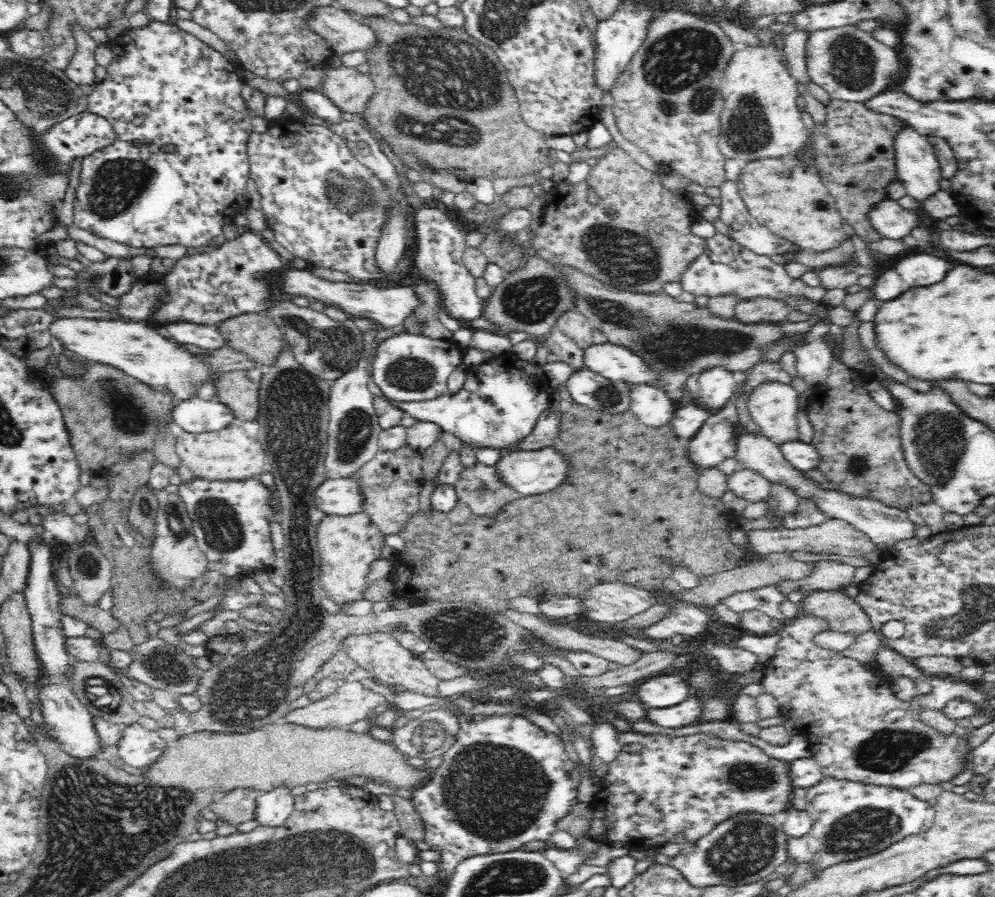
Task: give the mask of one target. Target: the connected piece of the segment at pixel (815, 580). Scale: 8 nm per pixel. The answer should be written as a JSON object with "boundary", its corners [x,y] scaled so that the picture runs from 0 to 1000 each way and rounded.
{"boundary":[[[822,625],[818,635],[807,647],[783,650],[786,661],[794,662],[800,658],[809,661],[819,658],[844,657],[855,648],[859,632],[844,625]]]}

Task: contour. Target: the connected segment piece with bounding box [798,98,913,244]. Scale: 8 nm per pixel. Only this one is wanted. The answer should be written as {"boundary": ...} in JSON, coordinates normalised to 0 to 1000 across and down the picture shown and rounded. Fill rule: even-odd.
{"boundary":[[[834,109],[828,116],[830,132],[826,138],[818,138],[809,155],[814,165],[806,164],[802,174],[826,200],[838,219],[845,242],[854,250],[870,272],[886,268],[876,251],[875,235],[892,222],[892,207],[903,202],[901,193],[901,164],[903,151],[911,143],[918,143],[913,135],[882,125],[868,113],[850,113]]]}

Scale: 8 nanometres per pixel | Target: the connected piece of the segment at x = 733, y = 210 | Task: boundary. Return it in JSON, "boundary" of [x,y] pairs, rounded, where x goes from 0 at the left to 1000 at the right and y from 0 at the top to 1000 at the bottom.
{"boundary":[[[730,200],[723,212],[726,223],[723,243],[736,266],[763,284],[776,285],[802,279],[796,270],[776,261],[760,247],[746,222],[741,203]]]}

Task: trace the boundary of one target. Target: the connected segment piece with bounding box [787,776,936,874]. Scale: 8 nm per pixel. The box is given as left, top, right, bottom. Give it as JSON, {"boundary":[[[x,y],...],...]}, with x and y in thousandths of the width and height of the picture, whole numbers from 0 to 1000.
{"boundary":[[[829,865],[814,878],[810,885],[810,905],[816,913],[816,923],[808,934],[792,934],[792,954],[797,963],[811,961],[816,973],[826,972],[827,968],[844,960],[872,954],[892,945],[910,932],[933,925],[939,916],[941,902],[932,892],[925,891],[915,880],[884,876],[864,871]]]}

